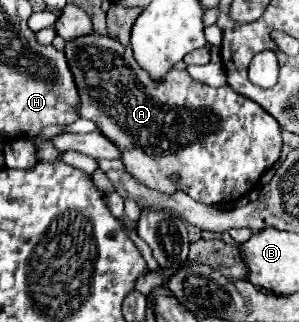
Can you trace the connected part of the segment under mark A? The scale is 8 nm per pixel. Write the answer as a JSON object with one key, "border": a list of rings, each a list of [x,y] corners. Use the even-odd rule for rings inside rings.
{"border":[[[86,34],[86,36],[80,36],[80,38],[74,38],[74,40],[66,40],[66,46],[64,46],[64,54],[66,54],[66,60],[68,60],[68,66],[70,66],[70,72],[74,76],[74,82],[76,82],[76,88],[78,88],[78,96],[80,96],[80,102],[78,102],[78,114],[80,118],[86,118],[86,120],[92,120],[98,130],[112,142],[120,148],[122,152],[122,162],[126,166],[126,170],[138,180],[142,182],[144,186],[148,188],[154,188],[162,194],[174,194],[176,190],[184,190],[190,198],[194,198],[196,202],[202,202],[206,206],[216,206],[216,204],[230,204],[230,202],[236,202],[240,198],[244,198],[250,190],[256,188],[262,172],[266,172],[270,166],[274,166],[274,162],[280,158],[280,152],[282,152],[282,134],[280,134],[280,126],[274,122],[274,118],[270,114],[266,114],[262,110],[262,106],[258,106],[256,102],[252,102],[250,98],[244,98],[242,94],[236,94],[230,86],[220,86],[220,88],[210,88],[206,84],[200,84],[200,82],[194,82],[188,72],[184,68],[172,68],[164,74],[162,80],[152,80],[150,74],[146,70],[142,70],[138,66],[138,62],[134,60],[132,56],[132,48],[130,46],[122,46],[116,38],[110,38],[106,34]],[[172,174],[178,174],[180,176],[180,182],[172,182],[170,176]]]}

